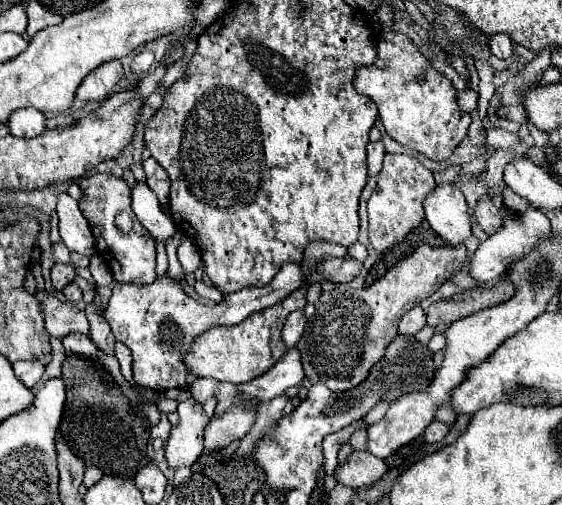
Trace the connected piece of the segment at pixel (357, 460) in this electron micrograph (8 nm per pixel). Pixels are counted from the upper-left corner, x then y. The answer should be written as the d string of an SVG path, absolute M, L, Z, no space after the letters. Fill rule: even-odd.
M353 451L345 463L339 463L335 469L335 479L341 485L359 489L363 485L375 483L385 473L383 459L373 457L367 451Z

